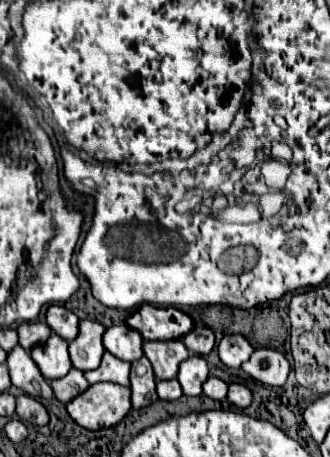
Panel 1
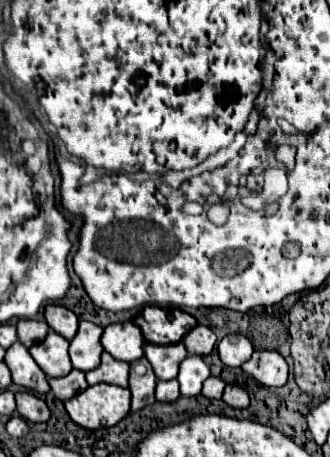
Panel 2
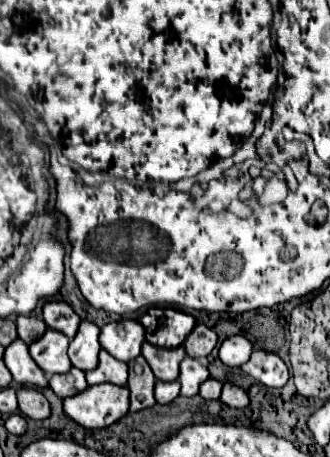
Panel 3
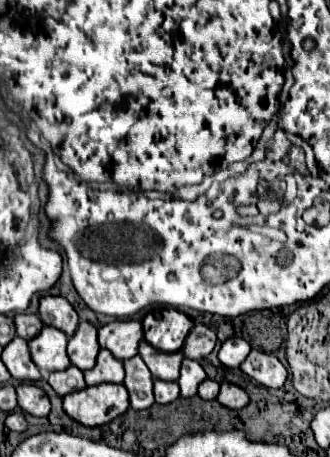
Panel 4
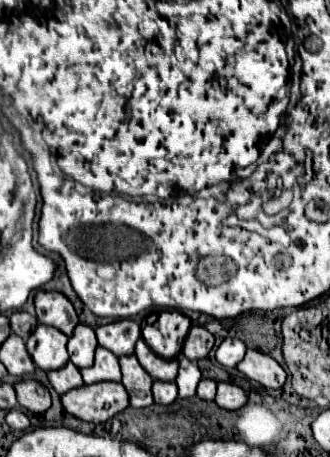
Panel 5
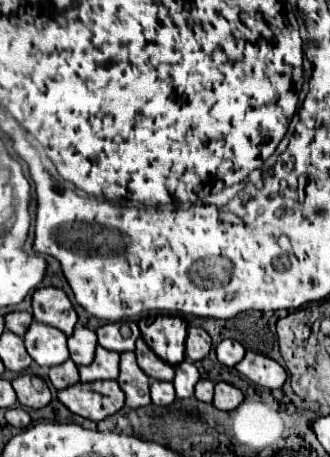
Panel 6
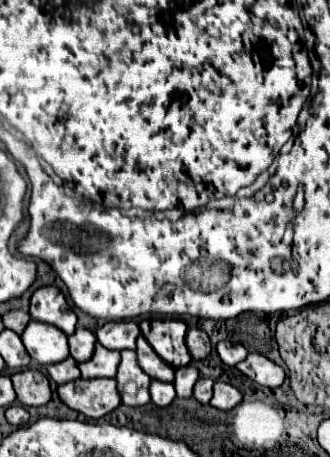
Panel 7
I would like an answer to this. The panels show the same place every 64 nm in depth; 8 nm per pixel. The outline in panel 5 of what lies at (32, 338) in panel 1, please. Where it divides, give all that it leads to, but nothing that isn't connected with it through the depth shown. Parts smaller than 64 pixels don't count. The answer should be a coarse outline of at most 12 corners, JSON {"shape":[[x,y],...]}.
{"shape":[[14,312],[10,328],[24,340],[38,324],[28,312]]}

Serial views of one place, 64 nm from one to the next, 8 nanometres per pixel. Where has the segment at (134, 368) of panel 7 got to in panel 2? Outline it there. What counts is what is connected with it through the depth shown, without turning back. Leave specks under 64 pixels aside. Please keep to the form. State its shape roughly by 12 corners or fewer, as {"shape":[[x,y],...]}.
{"shape":[[146,358],[130,364],[132,412],[154,404],[156,376]]}

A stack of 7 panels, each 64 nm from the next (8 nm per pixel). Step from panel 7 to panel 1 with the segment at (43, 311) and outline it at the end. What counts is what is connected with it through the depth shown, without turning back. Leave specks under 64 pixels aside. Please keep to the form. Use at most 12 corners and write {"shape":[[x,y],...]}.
{"shape":[[52,304],[46,312],[48,326],[72,342],[78,336],[78,316]]}

